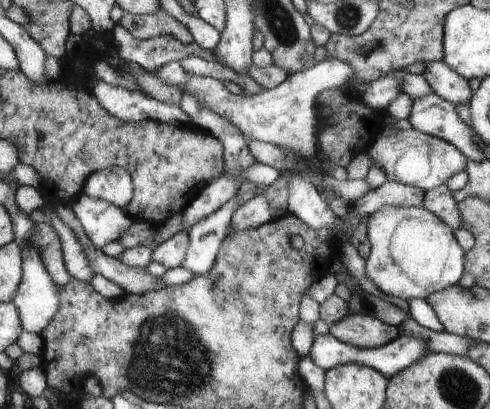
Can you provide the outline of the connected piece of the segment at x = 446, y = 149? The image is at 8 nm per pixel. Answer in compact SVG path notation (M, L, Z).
M415 129L400 131L390 137L380 135L367 150L373 165L379 165L388 179L420 188L424 192L446 185L452 176L467 170L467 159L456 146Z

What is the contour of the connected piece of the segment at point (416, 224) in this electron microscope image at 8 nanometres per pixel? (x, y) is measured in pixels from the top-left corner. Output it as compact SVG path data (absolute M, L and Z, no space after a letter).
M386 206L371 214L368 233L371 255L366 260L366 276L386 296L395 296L406 301L413 298L426 299L432 294L458 285L466 272L466 253L458 244L454 230L423 207Z

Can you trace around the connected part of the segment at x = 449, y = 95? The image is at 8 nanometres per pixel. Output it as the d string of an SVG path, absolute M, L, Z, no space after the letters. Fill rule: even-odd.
M443 61L428 64L422 76L437 96L450 101L455 107L468 105L473 100L474 92L470 82Z

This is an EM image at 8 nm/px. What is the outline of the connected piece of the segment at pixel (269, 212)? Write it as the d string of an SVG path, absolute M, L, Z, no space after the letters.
M256 195L233 213L230 233L267 225L274 217L277 217L276 210L270 206L267 197Z

